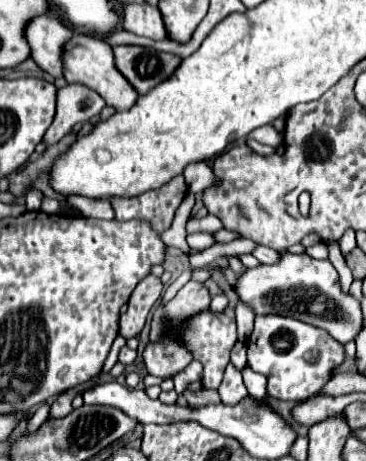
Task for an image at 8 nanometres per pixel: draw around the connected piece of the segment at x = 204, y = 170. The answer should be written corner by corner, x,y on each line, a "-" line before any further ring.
191,163
185,169
185,181
189,185
189,191
197,195
197,193
203,193
207,187
215,185
217,179
207,163

